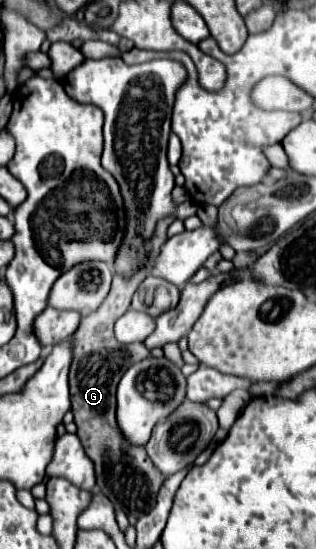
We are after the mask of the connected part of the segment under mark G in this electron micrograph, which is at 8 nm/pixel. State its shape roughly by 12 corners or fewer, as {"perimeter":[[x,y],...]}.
{"perimeter":[[151,264],[73,334],[71,412],[95,492],[129,516],[163,476],[117,424],[121,374],[149,356],[113,338]]}

